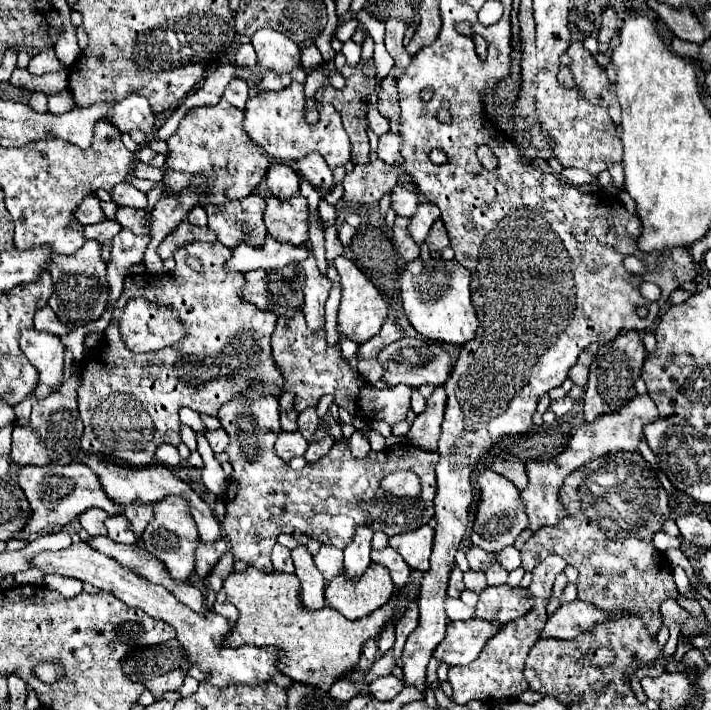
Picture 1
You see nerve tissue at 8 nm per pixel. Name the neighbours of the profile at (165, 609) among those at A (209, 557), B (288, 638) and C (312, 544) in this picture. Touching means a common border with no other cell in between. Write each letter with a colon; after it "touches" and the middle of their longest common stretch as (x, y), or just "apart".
A: apart
B: touches (252, 645)
C: apart

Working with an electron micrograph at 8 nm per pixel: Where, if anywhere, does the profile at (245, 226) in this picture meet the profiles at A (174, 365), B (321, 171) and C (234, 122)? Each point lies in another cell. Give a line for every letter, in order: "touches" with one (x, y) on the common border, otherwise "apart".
A: touches (224, 244)
B: apart
C: touches (228, 200)

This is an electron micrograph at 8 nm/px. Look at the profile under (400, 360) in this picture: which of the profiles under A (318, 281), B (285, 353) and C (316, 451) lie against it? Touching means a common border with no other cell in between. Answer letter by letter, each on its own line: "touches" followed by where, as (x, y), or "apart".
A: apart
B: touches (404, 384)
C: apart

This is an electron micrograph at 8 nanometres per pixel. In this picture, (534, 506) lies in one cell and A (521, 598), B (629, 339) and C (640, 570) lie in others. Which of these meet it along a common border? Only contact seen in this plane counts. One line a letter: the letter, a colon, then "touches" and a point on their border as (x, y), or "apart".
A: apart
B: touches (612, 411)
C: touches (568, 475)

